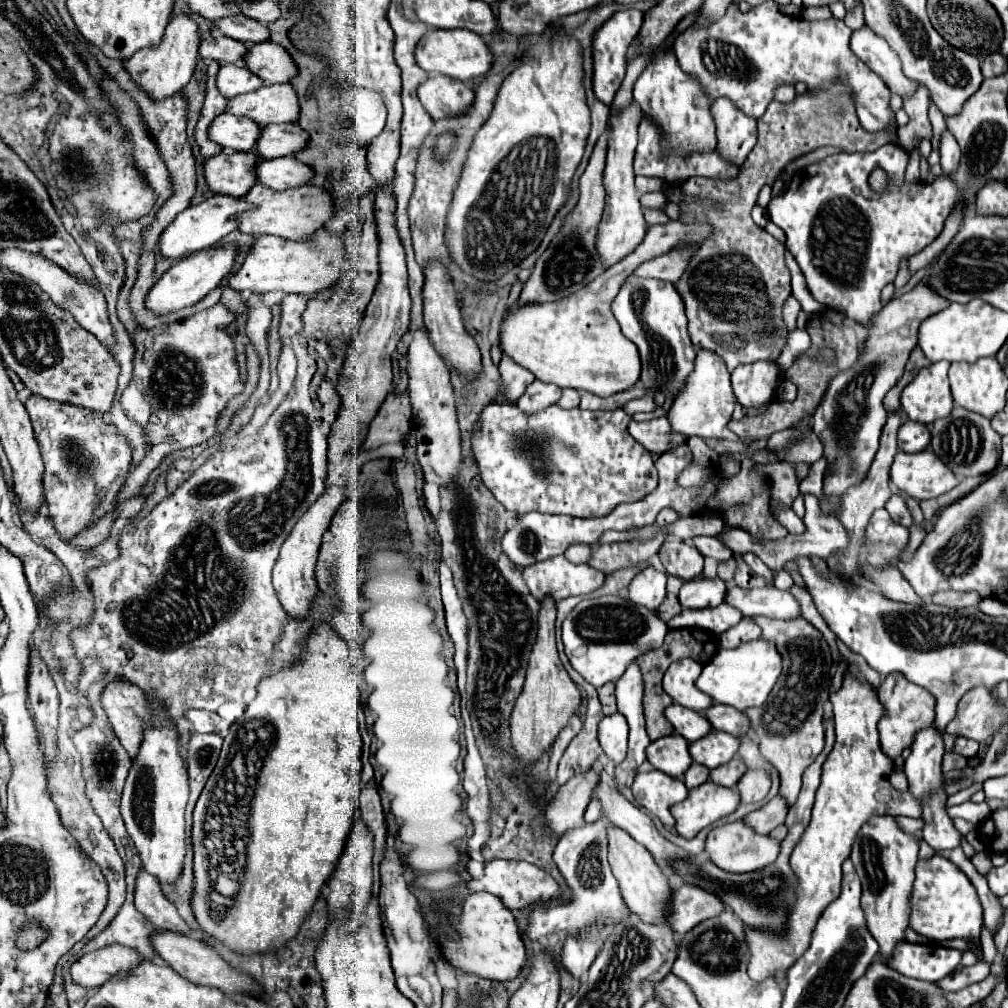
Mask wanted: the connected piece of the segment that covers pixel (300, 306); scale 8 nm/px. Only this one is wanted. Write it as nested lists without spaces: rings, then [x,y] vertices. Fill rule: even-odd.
[[[288,295],[282,299],[282,323],[280,323],[282,339],[290,339],[292,335],[302,331],[302,313],[308,301],[310,301],[308,295]]]

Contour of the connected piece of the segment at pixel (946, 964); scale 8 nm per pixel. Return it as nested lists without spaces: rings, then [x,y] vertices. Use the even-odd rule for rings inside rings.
[[[904,941],[896,947],[896,955],[892,955],[892,969],[900,971],[906,977],[924,979],[924,981],[940,981],[952,971],[960,967],[962,951],[942,947],[936,943],[910,943]]]

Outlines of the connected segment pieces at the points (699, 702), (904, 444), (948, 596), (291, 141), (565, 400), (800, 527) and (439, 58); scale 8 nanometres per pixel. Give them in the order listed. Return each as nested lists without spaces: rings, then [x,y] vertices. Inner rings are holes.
[[[692,659],[676,661],[666,669],[662,679],[662,689],[672,697],[674,703],[680,703],[694,711],[704,711],[714,701],[694,685],[700,671],[702,671],[702,665]]]
[[[906,419],[898,431],[898,447],[904,453],[918,453],[924,451],[930,443],[930,431],[924,423],[916,423]]]
[[[940,591],[932,595],[932,603],[952,607],[952,609],[962,609],[970,605],[978,605],[980,597],[976,593],[958,593],[958,591]]]
[[[296,123],[266,125],[258,139],[258,155],[264,159],[276,159],[294,155],[308,145],[308,133]]]
[[[564,389],[562,397],[558,401],[558,405],[562,409],[574,409],[574,407],[578,407],[578,403],[580,403],[580,393],[576,389]]]
[[[780,507],[778,511],[776,511],[776,521],[780,523],[780,525],[784,525],[790,533],[804,533],[804,521],[792,511],[792,509],[786,509],[786,507]]]
[[[434,29],[416,47],[416,63],[428,73],[448,75],[448,77],[458,79],[458,81],[474,81],[474,79],[484,77],[490,71],[490,67],[494,63],[494,53],[486,45],[486,41],[474,31]]]

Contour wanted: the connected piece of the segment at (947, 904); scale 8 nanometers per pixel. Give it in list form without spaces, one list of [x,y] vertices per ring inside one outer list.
[[[932,857],[928,861],[918,861],[916,881],[910,899],[910,925],[916,933],[934,939],[966,939],[970,943],[980,941],[982,931],[982,905],[972,887],[972,881],[960,871],[952,861],[942,857]]]

